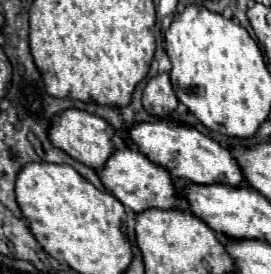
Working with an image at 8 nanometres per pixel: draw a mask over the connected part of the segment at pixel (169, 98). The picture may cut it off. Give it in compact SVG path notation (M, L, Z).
M158 74L156 78L148 80L142 94L142 104L154 118L168 118L176 110L178 98L172 90L168 74Z

